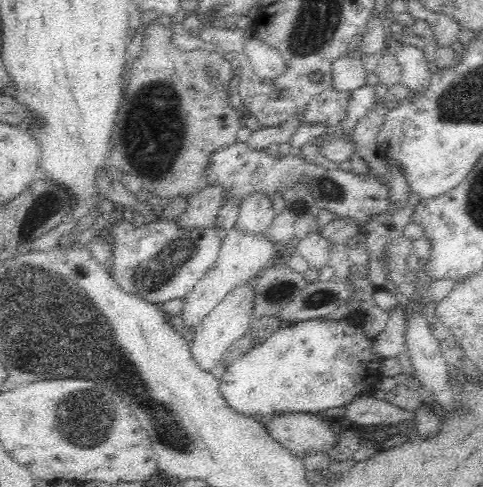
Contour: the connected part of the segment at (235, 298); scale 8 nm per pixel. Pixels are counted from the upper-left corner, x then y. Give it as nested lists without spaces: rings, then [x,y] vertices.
[[[250,281],[240,285],[238,288],[231,290],[231,293],[227,294],[219,305],[212,310],[211,314],[208,314],[207,318],[200,326],[195,328],[195,334],[192,340],[188,342],[190,345],[190,353],[196,361],[196,365],[200,369],[211,372],[211,370],[221,362],[221,357],[228,350],[229,346],[240,336],[247,334],[247,331],[251,329],[252,317],[252,287],[250,287]]]

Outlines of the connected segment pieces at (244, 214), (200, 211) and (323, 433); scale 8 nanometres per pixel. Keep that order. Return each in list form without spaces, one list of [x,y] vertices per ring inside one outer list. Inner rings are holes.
[[[250,194],[239,206],[234,228],[242,233],[264,234],[272,225],[275,216],[271,198],[264,194]]]
[[[207,186],[189,200],[187,210],[176,220],[182,230],[204,230],[215,227],[216,217],[224,204],[220,186]]]
[[[278,413],[267,418],[265,428],[290,454],[301,459],[311,452],[327,453],[337,433],[315,413]]]

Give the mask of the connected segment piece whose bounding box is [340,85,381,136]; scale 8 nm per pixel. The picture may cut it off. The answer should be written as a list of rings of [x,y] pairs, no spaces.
[[[361,86],[352,90],[350,96],[348,96],[348,106],[346,106],[346,112],[344,112],[344,118],[342,118],[340,124],[342,130],[349,136],[355,124],[370,110],[374,100],[379,97],[380,90],[373,86]]]

